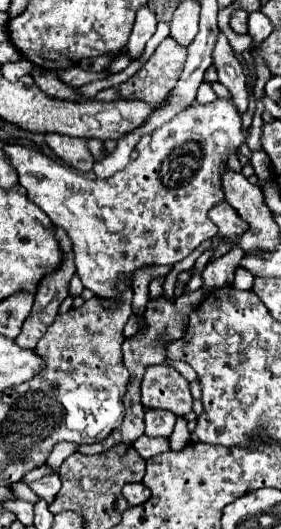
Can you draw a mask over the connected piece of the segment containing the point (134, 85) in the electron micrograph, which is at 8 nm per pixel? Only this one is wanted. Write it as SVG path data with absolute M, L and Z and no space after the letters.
M167 36L153 52L153 56L147 60L147 64L133 76L129 78L125 84L117 86L117 88L107 88L101 90L95 98L103 100L103 102L113 102L113 100L129 100L129 98L137 98L137 100L145 100L145 102L161 102L177 84L181 72L183 72L183 64L187 58L187 50L183 50L171 36Z

